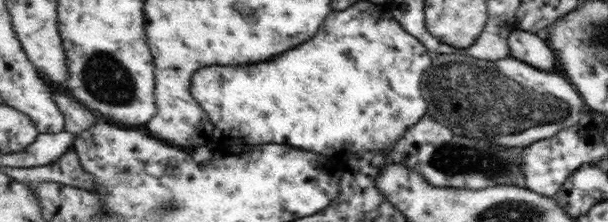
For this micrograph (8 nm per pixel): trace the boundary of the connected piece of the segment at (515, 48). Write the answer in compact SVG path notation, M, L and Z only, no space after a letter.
M517 29L510 36L511 56L520 61L543 69L545 72L558 70L558 59L547 40L540 33Z

